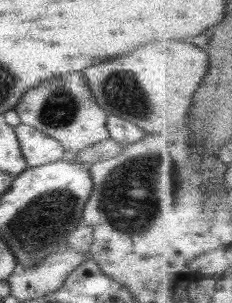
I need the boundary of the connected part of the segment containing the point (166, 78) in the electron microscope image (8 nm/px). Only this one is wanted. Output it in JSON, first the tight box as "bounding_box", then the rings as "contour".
{"bounding_box":[83,40,210,133],"contour":[[[157,40],[143,44],[127,56],[83,68],[95,102],[107,115],[115,115],[142,128],[145,133],[163,131],[183,122],[193,106],[194,94],[210,71],[205,50],[181,40]]]}

